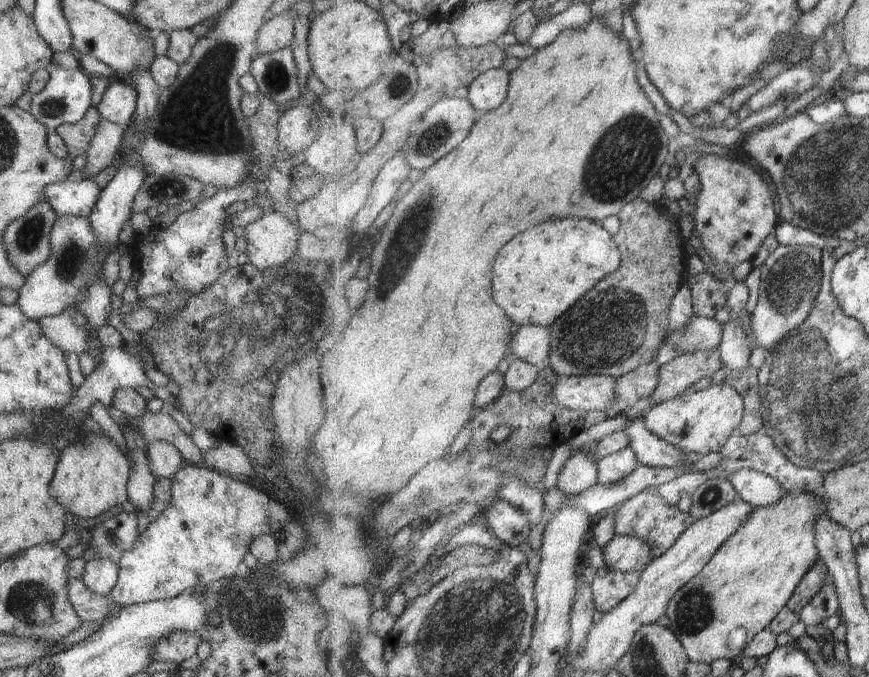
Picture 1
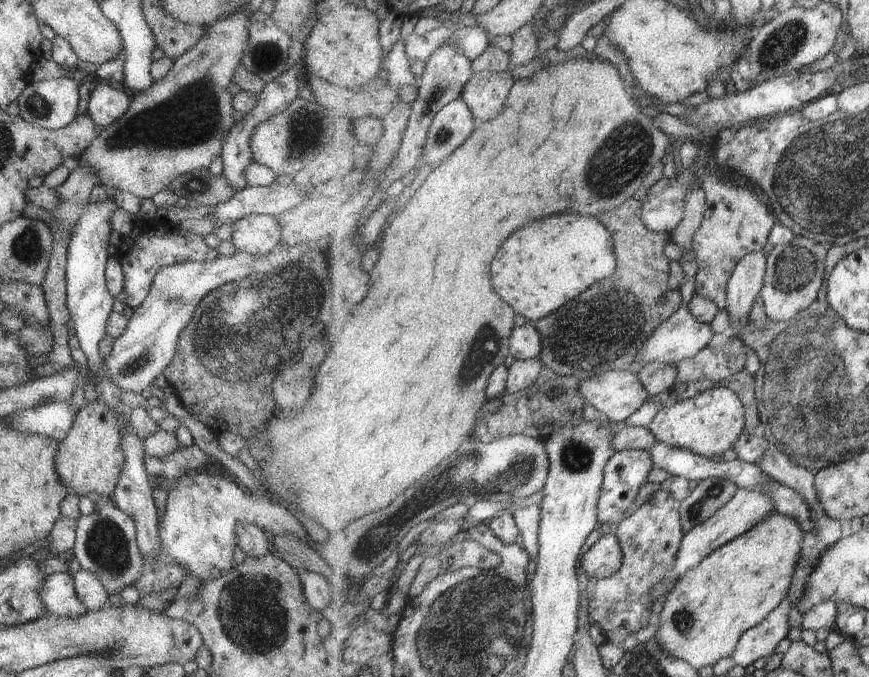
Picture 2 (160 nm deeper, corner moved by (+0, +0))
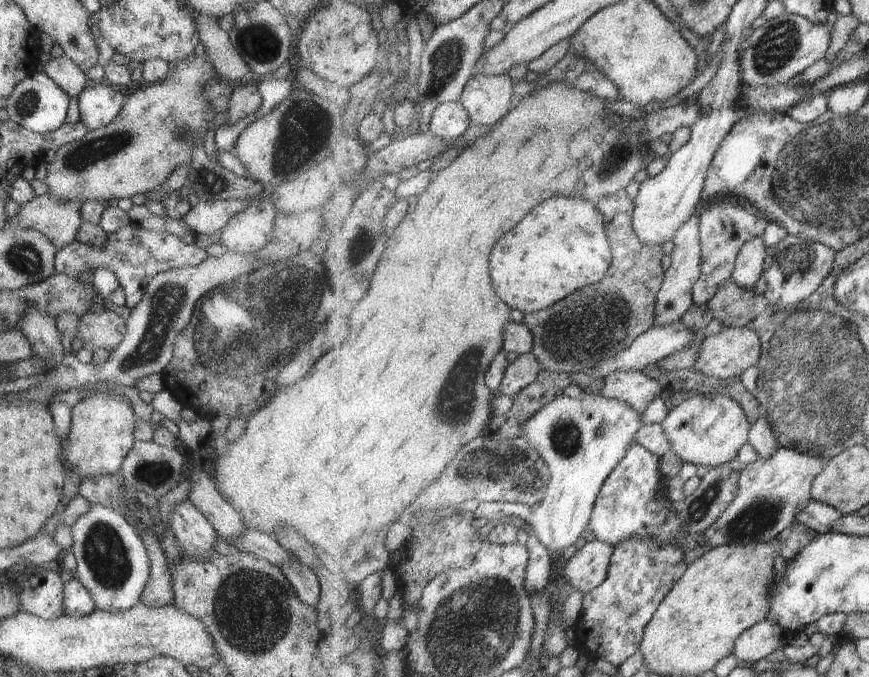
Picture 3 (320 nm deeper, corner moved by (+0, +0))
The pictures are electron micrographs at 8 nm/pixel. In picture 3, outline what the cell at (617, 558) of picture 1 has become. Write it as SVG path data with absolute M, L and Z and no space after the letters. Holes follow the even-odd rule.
M586 542L568 559L562 575L571 588L587 594L605 582L614 552L615 547L606 542Z

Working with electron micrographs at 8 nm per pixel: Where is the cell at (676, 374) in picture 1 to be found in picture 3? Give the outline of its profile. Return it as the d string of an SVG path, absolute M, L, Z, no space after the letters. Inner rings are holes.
M725 327L719 334L712 335L704 340L699 358L693 369L720 379L730 379L741 376L745 370L749 370L753 366L757 367L761 355L762 340L758 332L747 327Z

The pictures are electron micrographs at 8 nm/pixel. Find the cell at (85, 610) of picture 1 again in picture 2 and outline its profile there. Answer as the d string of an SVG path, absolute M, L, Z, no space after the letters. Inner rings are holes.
M55 573L43 578L39 600L49 614L57 617L71 619L87 611L75 594L73 578L66 573Z

